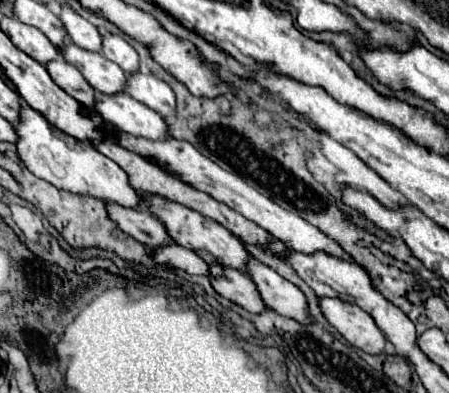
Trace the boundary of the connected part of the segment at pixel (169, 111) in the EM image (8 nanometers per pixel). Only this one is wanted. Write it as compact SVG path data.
M137 73L137 75L127 75L127 93L137 99L139 103L147 105L149 109L157 111L161 117L175 115L177 99L173 89L157 79L151 73Z

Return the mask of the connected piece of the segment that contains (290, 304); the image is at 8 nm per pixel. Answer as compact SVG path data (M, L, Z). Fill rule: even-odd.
M257 261L249 263L247 273L255 281L269 309L277 311L283 317L291 317L291 319L297 319L299 323L309 325L309 307L301 289L297 289L293 283L289 283L287 279L277 275L273 269Z

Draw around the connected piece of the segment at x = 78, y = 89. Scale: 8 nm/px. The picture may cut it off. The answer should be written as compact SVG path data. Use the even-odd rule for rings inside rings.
M57 57L55 61L47 63L47 71L65 93L73 95L73 99L77 99L79 103L83 103L87 107L95 105L97 91L87 83L87 79L81 75L81 71L77 67L73 67L71 63L67 63L63 57Z

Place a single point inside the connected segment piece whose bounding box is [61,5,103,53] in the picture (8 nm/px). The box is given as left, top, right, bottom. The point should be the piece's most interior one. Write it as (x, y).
(82, 33)

